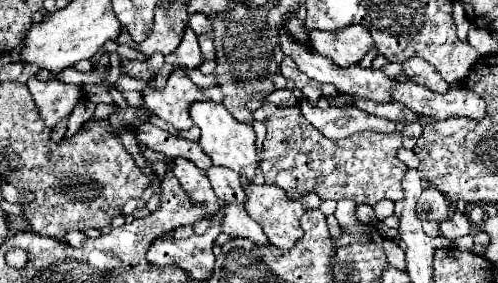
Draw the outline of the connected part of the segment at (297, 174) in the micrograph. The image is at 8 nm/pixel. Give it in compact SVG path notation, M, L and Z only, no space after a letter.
M263 103L253 113L253 119L263 121L267 127L259 169L265 181L279 185L289 199L301 199L301 195L317 193L323 201L353 199L357 205L375 205L381 199L397 201L403 197L401 179L407 167L397 159L401 133L383 135L361 131L353 137L331 141L307 123L299 107L279 109L273 103Z

